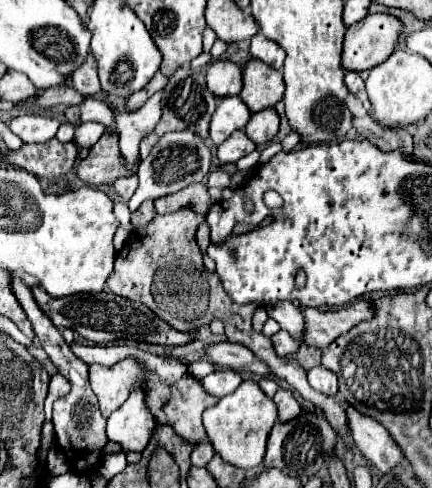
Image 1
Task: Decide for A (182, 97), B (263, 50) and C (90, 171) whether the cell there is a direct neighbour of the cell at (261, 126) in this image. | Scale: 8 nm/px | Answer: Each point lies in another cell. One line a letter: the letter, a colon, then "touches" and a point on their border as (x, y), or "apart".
A: apart
B: apart
C: apart

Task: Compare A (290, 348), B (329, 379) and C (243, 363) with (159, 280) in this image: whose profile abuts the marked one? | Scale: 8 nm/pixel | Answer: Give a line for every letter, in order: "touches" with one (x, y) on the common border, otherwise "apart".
A: touches (277, 352)
B: touches (317, 390)
C: touches (253, 353)

